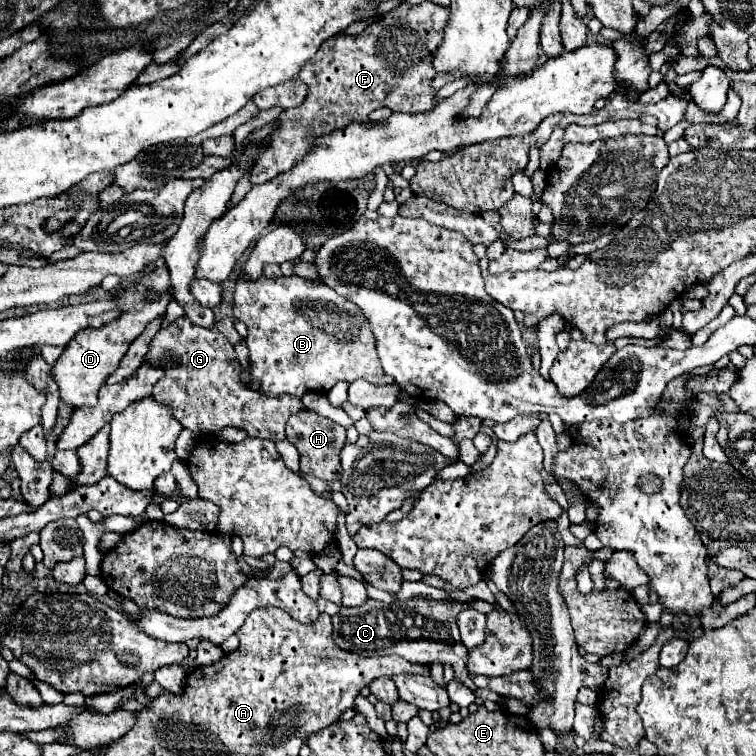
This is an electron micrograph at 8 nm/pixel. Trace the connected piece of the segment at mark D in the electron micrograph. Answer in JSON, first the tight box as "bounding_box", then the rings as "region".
{"bounding_box":[51,266,171,410],"region":[[[167,266],[145,274],[141,278],[141,282],[137,282],[133,288],[119,294],[119,304],[123,306],[123,310],[127,310],[127,314],[123,314],[123,318],[119,322],[109,322],[107,326],[103,326],[99,330],[83,330],[83,334],[75,334],[75,338],[65,346],[63,354],[51,368],[51,376],[59,386],[59,396],[67,406],[77,410],[83,406],[97,404],[99,388],[105,384],[105,378],[117,370],[129,344],[135,340],[137,334],[143,332],[143,328],[151,320],[157,318],[157,314],[163,314],[169,304],[169,298],[159,298],[159,302],[139,302],[139,294],[143,294],[143,290],[147,290],[147,288],[163,290],[169,284],[171,284],[171,280],[167,274]]]}

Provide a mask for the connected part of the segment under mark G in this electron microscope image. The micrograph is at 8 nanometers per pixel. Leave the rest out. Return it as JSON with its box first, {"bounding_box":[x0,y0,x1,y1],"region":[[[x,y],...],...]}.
{"bounding_box":[143,316,303,442],"region":[[[185,316],[177,318],[167,328],[161,328],[151,340],[143,362],[163,368],[165,372],[153,388],[153,398],[169,406],[173,410],[171,416],[197,436],[215,434],[233,426],[245,430],[251,438],[281,442],[289,416],[303,410],[303,402],[295,396],[283,394],[279,398],[267,398],[243,384],[243,368],[231,342],[227,342],[217,328],[199,328]]]}

